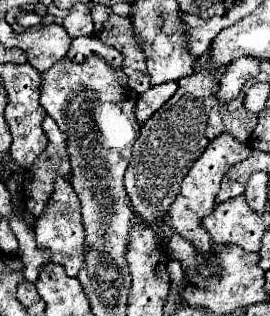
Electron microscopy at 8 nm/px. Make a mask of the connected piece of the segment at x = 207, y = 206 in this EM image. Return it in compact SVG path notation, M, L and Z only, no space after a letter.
M221 133L221 137L215 137L215 141L211 141L207 145L207 149L203 151L203 155L195 161L195 165L189 169L187 177L183 179L181 183L181 191L179 195L175 197L175 201L171 203L165 219L167 219L167 225L171 225L181 237L189 239L197 251L201 253L207 253L211 249L211 237L209 233L201 227L201 219L207 217L213 207L215 207L215 197L219 193L219 185L221 185L221 179L223 175L239 161L247 159L251 155L251 147L247 143L239 143L231 133Z

